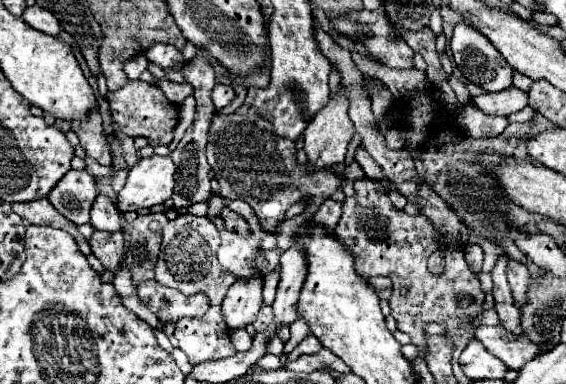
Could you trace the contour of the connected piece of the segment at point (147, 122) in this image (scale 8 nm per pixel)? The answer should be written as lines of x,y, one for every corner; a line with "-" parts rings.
128,80
124,88
116,92
108,92
108,102
110,102
110,112
114,122
120,126
120,130
126,136
132,136
132,138
144,136
150,140
152,146
172,142
172,132
178,120
176,104
172,104
158,86
142,80

